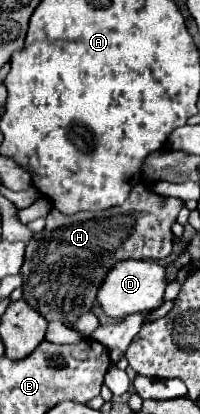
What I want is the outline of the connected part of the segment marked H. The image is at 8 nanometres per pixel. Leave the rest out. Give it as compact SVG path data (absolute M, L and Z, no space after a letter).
M146 185L134 187L130 191L128 199L118 205L110 207L106 211L90 213L74 213L74 215L62 215L58 209L52 209L46 217L46 227L40 233L34 233L30 243L26 245L26 261L22 265L22 293L24 301L30 303L46 321L60 321L74 325L82 313L90 311L96 303L98 287L102 285L102 279L110 273L110 267L118 263L120 259L166 259L172 251L172 225L178 219L180 209L184 207L182 199L174 197L162 197L154 191L150 191Z

